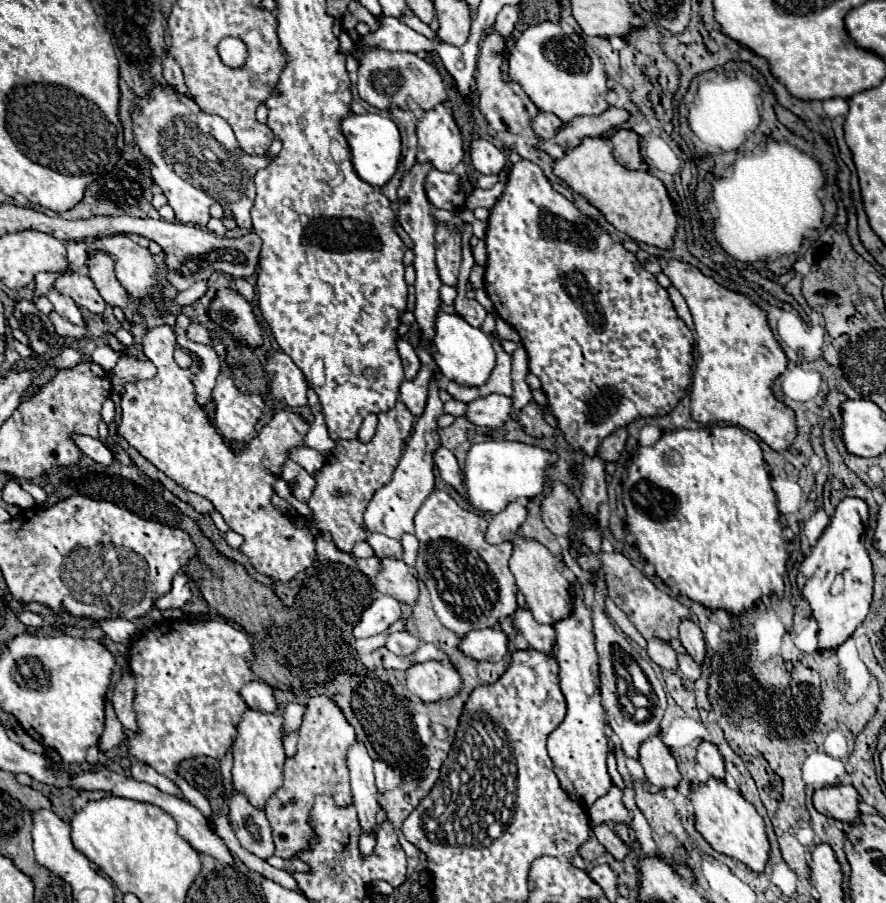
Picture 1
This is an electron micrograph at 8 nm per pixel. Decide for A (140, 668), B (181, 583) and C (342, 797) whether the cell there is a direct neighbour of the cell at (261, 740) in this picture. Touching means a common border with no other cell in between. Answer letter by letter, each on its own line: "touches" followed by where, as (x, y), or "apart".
A: touches (236, 726)
B: apart
C: touches (280, 784)

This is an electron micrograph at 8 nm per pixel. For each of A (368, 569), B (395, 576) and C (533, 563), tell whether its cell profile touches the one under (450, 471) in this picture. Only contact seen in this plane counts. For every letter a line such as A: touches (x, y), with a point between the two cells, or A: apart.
A: apart
B: apart
C: apart

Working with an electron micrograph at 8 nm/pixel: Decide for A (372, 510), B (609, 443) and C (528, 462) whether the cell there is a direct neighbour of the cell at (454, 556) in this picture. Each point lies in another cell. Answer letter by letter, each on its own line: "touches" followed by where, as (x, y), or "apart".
A: touches (418, 510)
B: apart
C: touches (477, 512)

